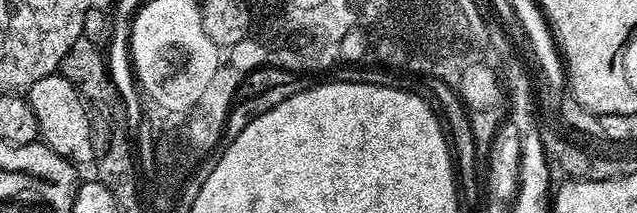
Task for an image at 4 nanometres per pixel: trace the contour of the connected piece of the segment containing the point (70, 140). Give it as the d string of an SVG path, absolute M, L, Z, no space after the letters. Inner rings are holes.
M58 73L46 75L29 88L29 102L39 126L39 139L53 149L53 153L76 165L92 162L91 116L76 84Z

